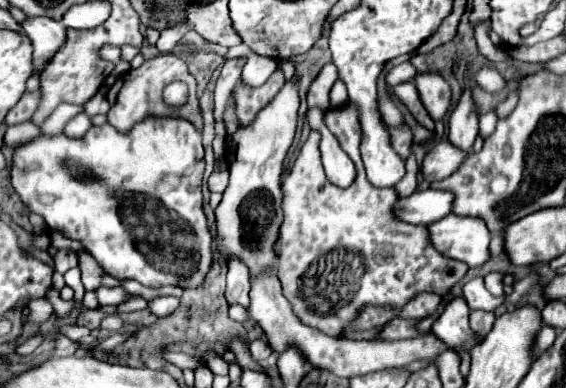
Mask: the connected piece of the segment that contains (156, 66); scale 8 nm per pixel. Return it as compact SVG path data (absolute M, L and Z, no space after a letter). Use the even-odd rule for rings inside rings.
M158 54L150 60L144 60L144 64L140 68L128 70L122 78L118 78L114 82L114 86L108 90L106 98L110 102L108 124L112 124L116 130L130 130L140 120L146 120L150 116L162 116L162 118L184 118L190 124L194 124L194 128L202 134L202 112L200 112L200 104L196 98L196 78L188 72L184 60L180 60L176 54ZM174 80L188 84L188 102L182 108L168 108L162 102L160 90L164 90L164 86L168 86Z

